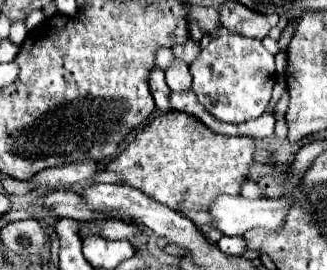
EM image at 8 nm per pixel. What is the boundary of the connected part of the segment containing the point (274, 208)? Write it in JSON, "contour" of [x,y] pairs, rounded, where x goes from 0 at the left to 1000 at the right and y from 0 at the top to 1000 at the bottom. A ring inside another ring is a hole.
{"contour":[[[670,722],[670,737],[657,737],[657,752],[645,752],[639,767],[639,796],[651,811],[645,841],[670,848],[682,870],[700,870],[700,878],[743,870],[774,841],[810,841],[810,848],[847,856],[865,833],[884,759],[890,744],[872,730],[865,737],[749,737],[737,722]]]}

